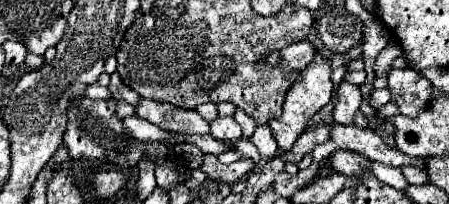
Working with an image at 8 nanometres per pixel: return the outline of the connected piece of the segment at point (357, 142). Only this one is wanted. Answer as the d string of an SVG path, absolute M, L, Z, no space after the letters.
M332 126L332 136L328 142L318 144L314 148L314 162L312 168L316 168L324 158L328 158L336 148L348 148L354 152L360 152L368 156L370 160L378 160L386 166L420 166L426 168L426 158L410 158L402 154L396 146L388 146L374 130L370 128L358 128L358 126Z

